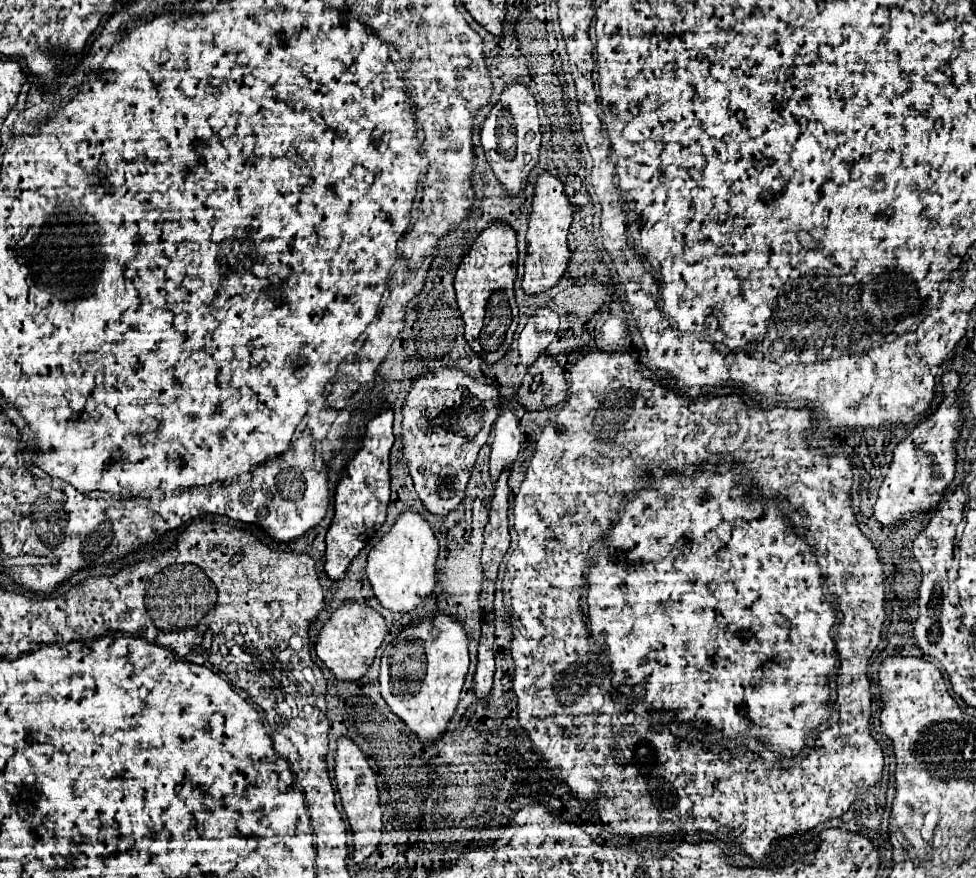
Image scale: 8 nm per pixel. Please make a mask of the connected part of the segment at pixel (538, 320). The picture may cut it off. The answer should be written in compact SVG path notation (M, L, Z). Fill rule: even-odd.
M538 307L536 313L528 319L524 331L518 339L518 353L524 365L532 365L536 357L552 343L558 333L558 313L548 307Z

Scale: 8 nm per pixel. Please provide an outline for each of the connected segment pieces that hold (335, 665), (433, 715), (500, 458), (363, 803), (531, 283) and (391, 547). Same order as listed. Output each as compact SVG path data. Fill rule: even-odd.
M348 599L338 609L332 611L330 619L318 631L316 655L336 675L336 679L356 681L372 665L372 659L374 659L376 649L380 647L384 635L386 635L384 617L376 609L372 609L368 603L358 603L358 601Z
M446 613L426 617L424 621L410 625L410 629L414 629L414 641L422 645L422 661L426 661L426 673L422 673L422 681L418 681L418 693L410 693L410 697L394 697L394 689L390 689L390 665L380 665L380 693L392 713L396 713L410 731L422 741L436 741L446 731L446 723L458 705L464 677L468 673L468 635L464 627Z
M504 407L494 423L494 443L490 453L490 475L492 481L498 479L498 475L504 469L510 469L512 461L518 457L520 449L520 429L518 429L518 417L512 407Z
M348 737L338 739L338 749L334 757L334 777L336 785L342 797L342 807L348 817L352 835L354 835L354 857L360 861L366 859L370 853L374 853L376 845L380 843L380 833L382 833L382 809L380 809L380 799L378 799L378 785L376 785L376 775L370 769L366 757L358 749L354 741Z
M542 171L534 185L534 197L532 197L532 213L528 223L528 255L524 261L524 277L522 277L522 289L526 295L534 295L540 291L550 289L556 285L556 281L566 271L570 251L566 245L566 235L572 223L572 207L564 195L564 185L552 177L548 171Z
M414 509L400 511L390 531L368 553L366 575L378 601L392 613L406 613L416 609L422 599L434 591L436 557L438 539L430 523L426 523L426 519Z

